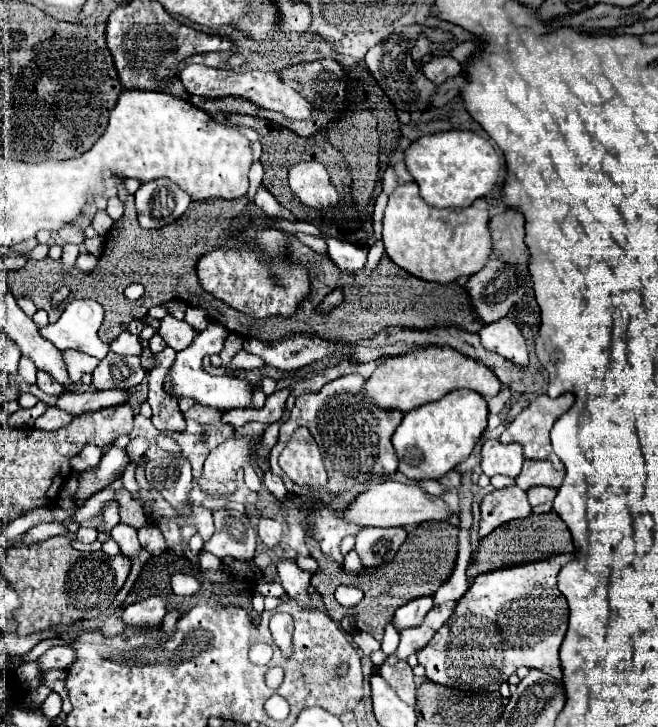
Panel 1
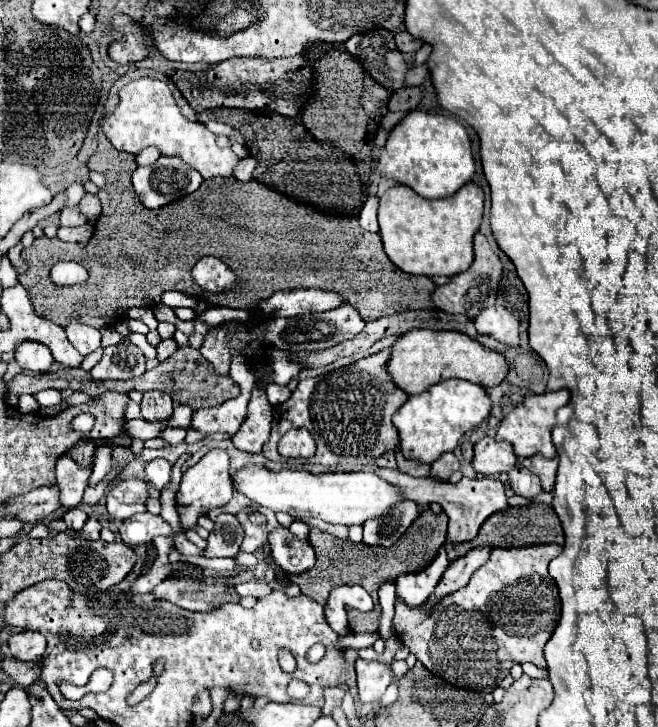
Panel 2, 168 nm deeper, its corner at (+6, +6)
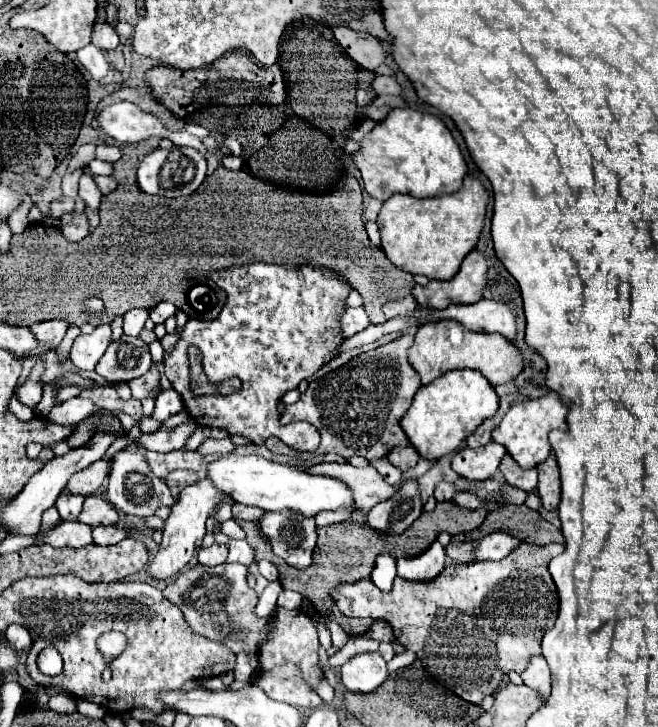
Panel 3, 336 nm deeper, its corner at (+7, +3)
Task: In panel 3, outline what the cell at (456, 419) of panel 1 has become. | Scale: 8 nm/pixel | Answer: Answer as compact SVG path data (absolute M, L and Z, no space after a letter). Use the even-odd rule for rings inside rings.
M457 369L439 377L435 383L423 385L417 391L411 407L401 419L401 429L421 459L437 461L439 457L455 451L461 441L465 441L467 435L471 435L471 431L485 419L491 419L497 413L497 407L499 399L495 389L481 373L471 369Z

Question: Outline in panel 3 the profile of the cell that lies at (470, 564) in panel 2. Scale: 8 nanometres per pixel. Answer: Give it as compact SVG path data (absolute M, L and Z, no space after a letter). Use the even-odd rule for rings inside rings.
M493 533L483 537L481 541L477 541L477 547L473 549L473 561L499 561L505 555L509 555L509 551L513 551L519 545L519 539L513 539L511 535L505 533Z

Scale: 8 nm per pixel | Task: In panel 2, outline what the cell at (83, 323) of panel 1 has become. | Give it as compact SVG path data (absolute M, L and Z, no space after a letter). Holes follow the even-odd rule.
M70 322L66 326L66 334L68 334L70 342L74 344L74 348L82 356L88 356L96 348L100 348L100 332L96 328L90 328L90 326L82 324L82 322Z

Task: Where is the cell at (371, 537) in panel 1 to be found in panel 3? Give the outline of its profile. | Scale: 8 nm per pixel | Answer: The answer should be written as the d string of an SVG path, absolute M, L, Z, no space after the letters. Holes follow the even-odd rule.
M405 481L393 499L381 501L369 511L365 523L383 535L399 535L421 515L421 511L419 485L415 481Z

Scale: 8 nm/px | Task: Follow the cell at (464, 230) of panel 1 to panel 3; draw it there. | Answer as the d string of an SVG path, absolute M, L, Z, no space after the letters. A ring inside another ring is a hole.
M465 177L463 187L451 195L439 195L429 199L417 199L409 195L391 195L377 217L381 231L381 247L387 259L411 275L425 275L429 279L453 279L459 271L463 259L475 249L487 207L485 187L473 179Z

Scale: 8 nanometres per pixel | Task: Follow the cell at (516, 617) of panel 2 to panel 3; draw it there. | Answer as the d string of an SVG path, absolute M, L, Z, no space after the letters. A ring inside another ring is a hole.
M521 543L519 549L513 549L513 551L511 551L505 559L501 559L501 561L477 561L477 563L469 563L469 565L461 565L461 567L459 567L459 565L453 567L453 565L449 563L449 565L445 567L445 571L443 571L437 579L433 579L431 583L409 583L409 581L397 577L393 589L391 589L389 593L383 593L383 591L379 591L379 589L373 585L373 581L361 581L361 583L355 583L355 585L337 587L337 589L333 591L333 599L335 599L337 607L341 609L341 613L347 615L347 617L371 617L371 619L387 621L387 623L393 627L395 639L397 639L399 643L403 643L405 649L413 651L413 653L423 661L423 667L427 669L427 673L429 673L431 677L435 677L435 679L437 679L443 687L447 687L449 691L457 693L461 699L479 705L487 695L493 695L493 693L501 687L501 679L503 679L509 671L523 673L525 667L529 665L531 657L541 655L541 639L543 639L545 631L555 625L555 617L557 617L557 609L559 609L557 589L555 589L555 583L553 583L553 579L551 579L551 575L549 575L547 565L549 565L549 561L551 561L555 555L563 553L563 549L565 549L565 547L559 545L559 543L551 543L551 545L543 545L543 547Z

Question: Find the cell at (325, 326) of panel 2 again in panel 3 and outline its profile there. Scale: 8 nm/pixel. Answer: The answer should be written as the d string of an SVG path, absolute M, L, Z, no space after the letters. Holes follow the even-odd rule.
M355 307L355 309L347 309L345 313L341 313L339 319L339 327L341 327L341 337L347 339L359 331L363 331L369 325L369 317L363 311L363 307Z

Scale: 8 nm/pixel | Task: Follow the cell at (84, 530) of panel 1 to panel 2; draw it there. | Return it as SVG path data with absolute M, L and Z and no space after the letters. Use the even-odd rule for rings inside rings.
M70 508L70 512L64 512L62 520L68 524L70 530L80 530L88 520L88 514L82 508Z

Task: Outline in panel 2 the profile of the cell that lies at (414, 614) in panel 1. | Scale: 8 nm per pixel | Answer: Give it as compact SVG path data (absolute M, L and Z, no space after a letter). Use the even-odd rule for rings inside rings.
M444 546L438 550L438 556L428 564L422 572L404 572L396 580L396 594L408 604L408 606L420 606L428 600L428 596L434 592L438 580L442 578L444 570L448 568L450 560L446 556Z

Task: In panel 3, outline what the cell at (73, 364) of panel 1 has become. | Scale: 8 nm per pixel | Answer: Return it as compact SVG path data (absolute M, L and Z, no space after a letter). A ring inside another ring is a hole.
M45 321L45 323L37 323L31 325L31 333L45 345L49 345L51 349L57 349L59 343L63 341L65 333L67 333L67 323L65 321Z

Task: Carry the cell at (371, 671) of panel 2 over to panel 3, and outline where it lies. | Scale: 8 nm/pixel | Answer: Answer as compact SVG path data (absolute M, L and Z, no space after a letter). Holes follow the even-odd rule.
M361 653L341 667L341 681L353 693L373 693L389 679L385 659L375 653Z

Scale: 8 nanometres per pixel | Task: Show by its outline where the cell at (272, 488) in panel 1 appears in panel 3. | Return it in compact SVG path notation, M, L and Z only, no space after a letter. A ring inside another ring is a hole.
M251 263L243 267L231 267L221 273L211 273L213 281L223 281L223 289L227 291L227 303L217 319L189 319L177 347L165 353L165 375L171 381L173 389L183 397L187 413L201 427L219 427L229 435L247 437L253 445L263 445L267 437L279 437L277 427L279 411L277 403L289 389L295 389L303 379L309 379L321 365L325 365L335 347L341 343L337 317L343 311L343 299L349 295L351 287L329 269L317 269L313 265L301 267L285 267L275 263ZM197 345L203 353L203 369L205 375L213 381L221 381L219 377L239 377L241 391L221 397L221 395L203 395L193 397L189 391L189 361L187 347Z

